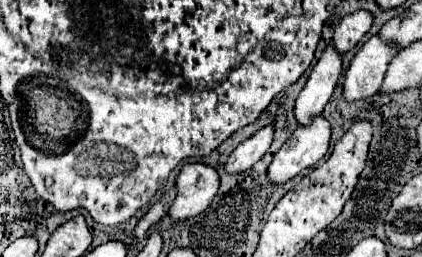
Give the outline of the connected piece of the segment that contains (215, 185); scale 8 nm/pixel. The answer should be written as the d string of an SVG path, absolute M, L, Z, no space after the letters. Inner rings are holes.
M185 163L177 177L177 197L167 211L173 219L189 219L209 207L219 191L219 173L205 163Z

